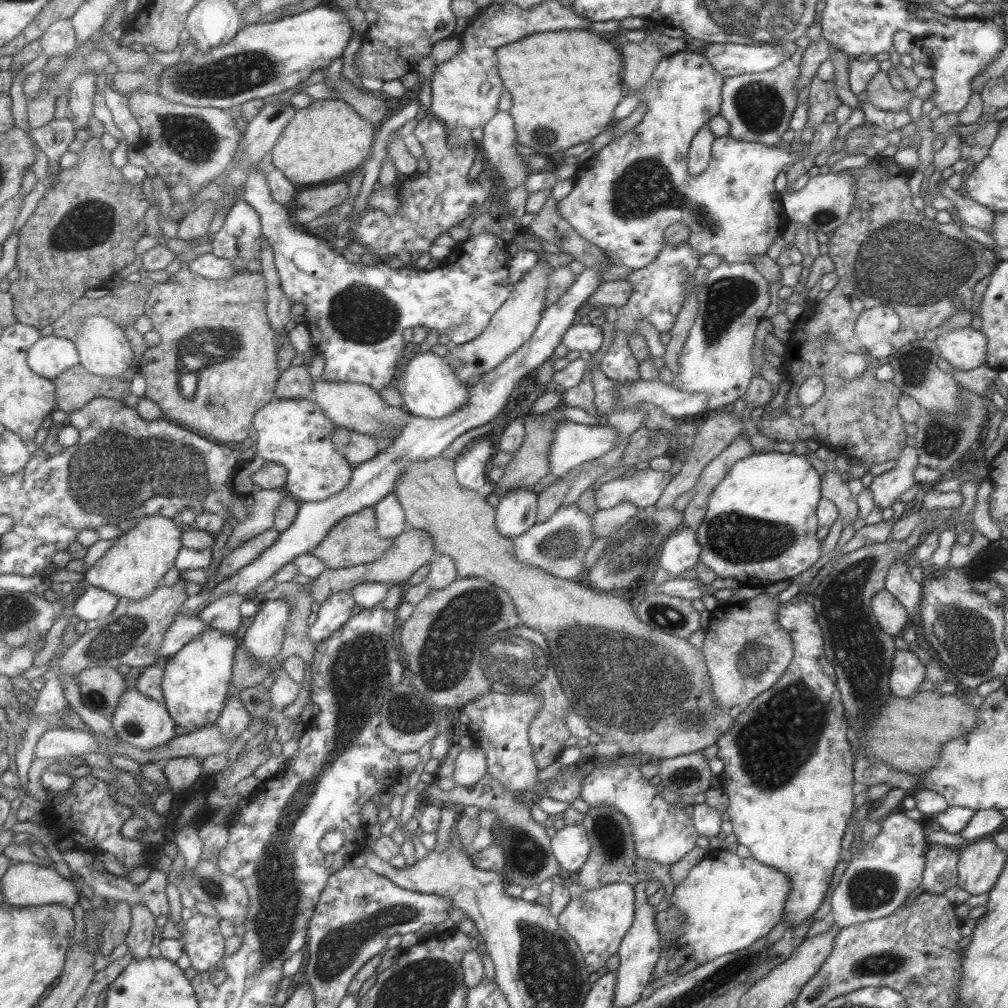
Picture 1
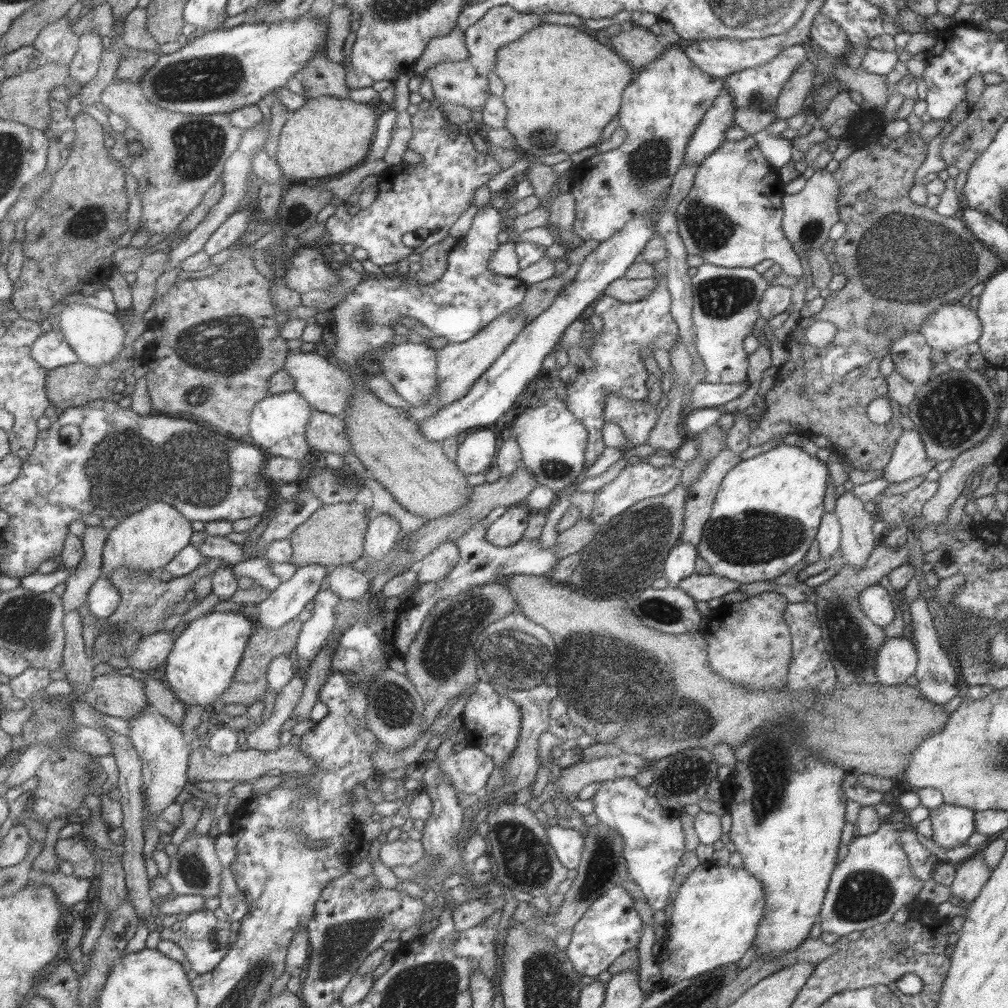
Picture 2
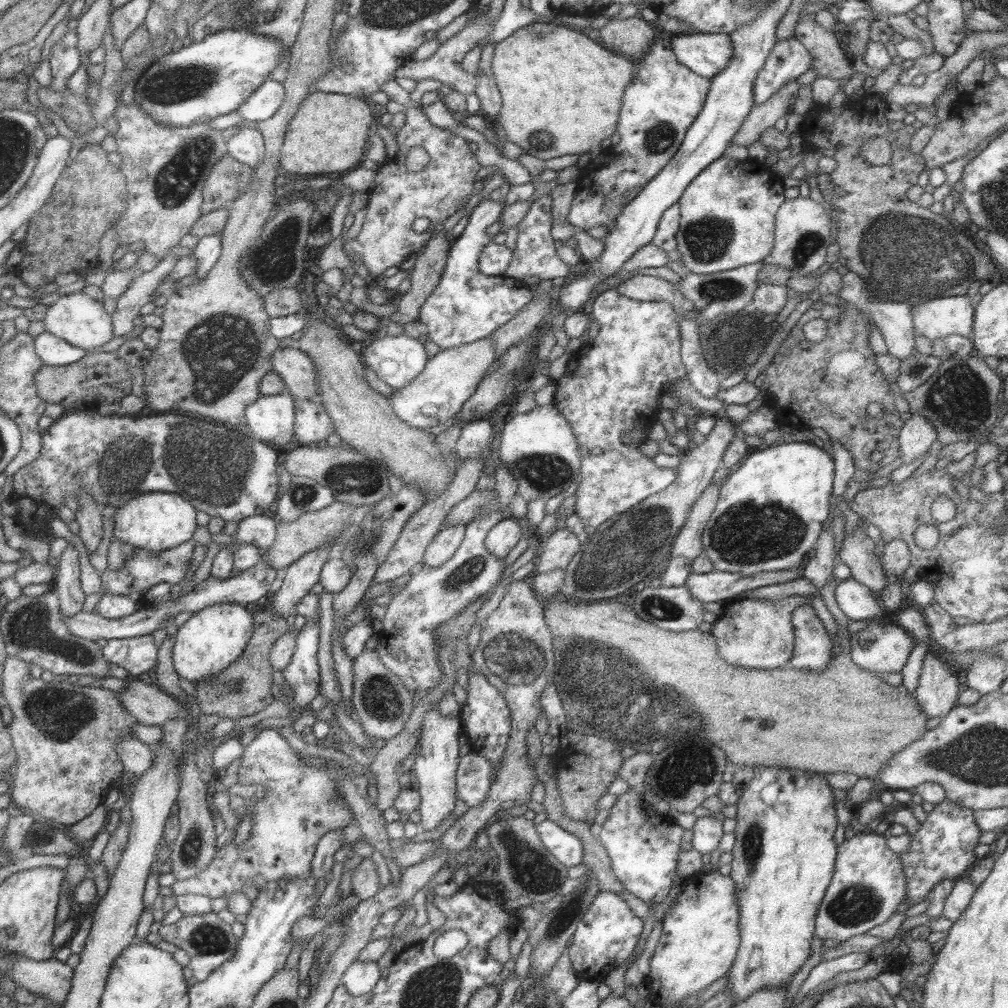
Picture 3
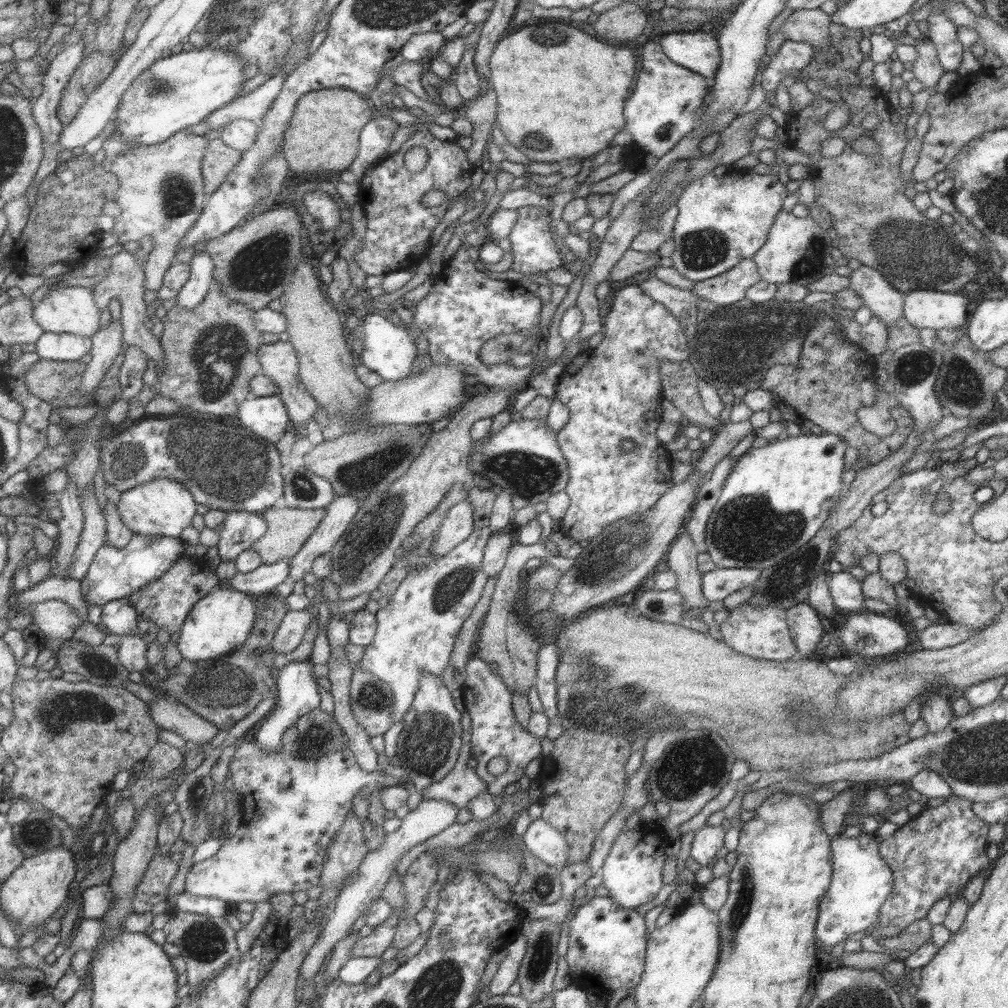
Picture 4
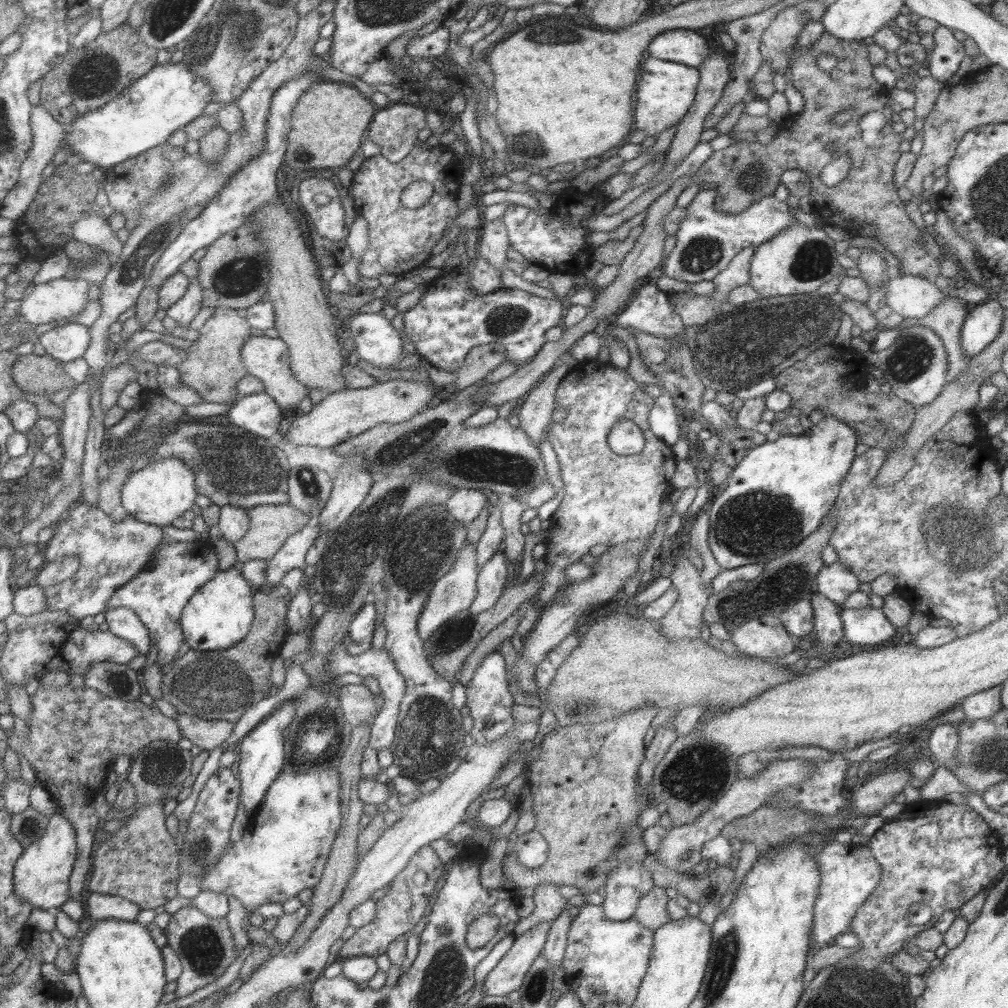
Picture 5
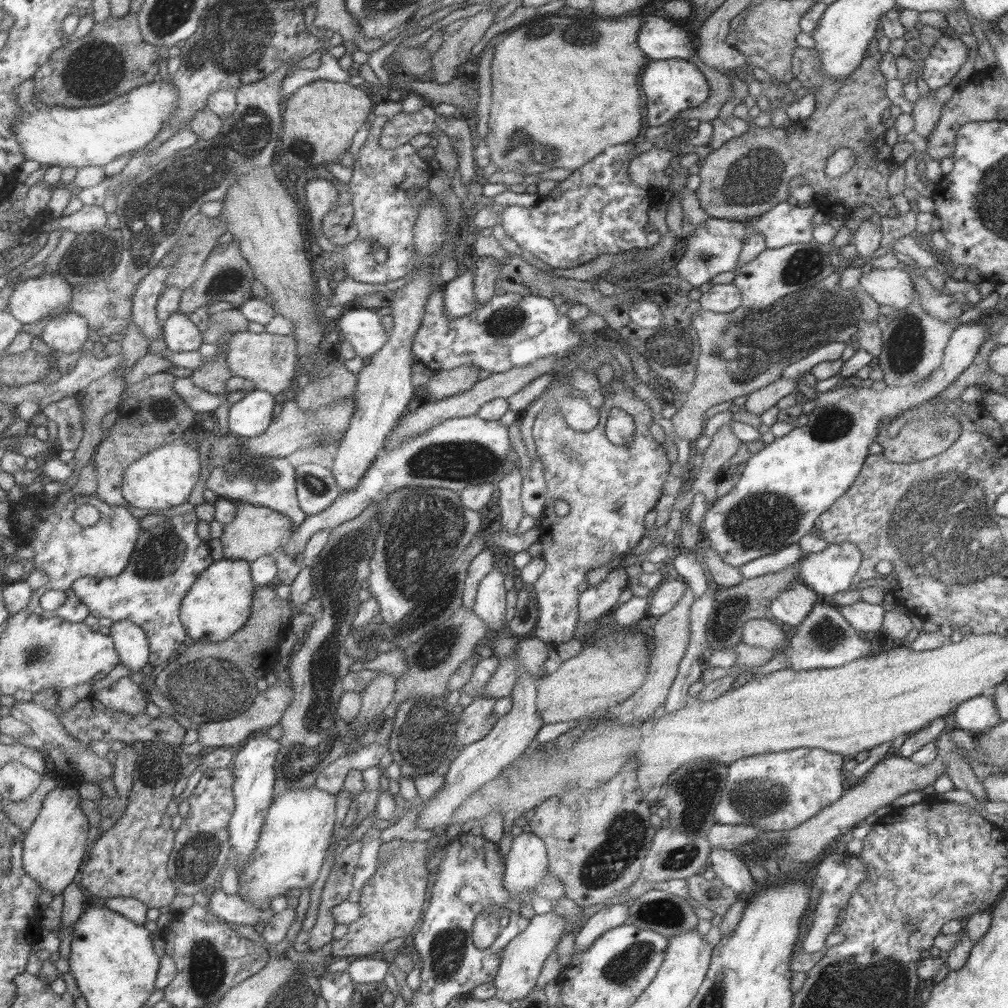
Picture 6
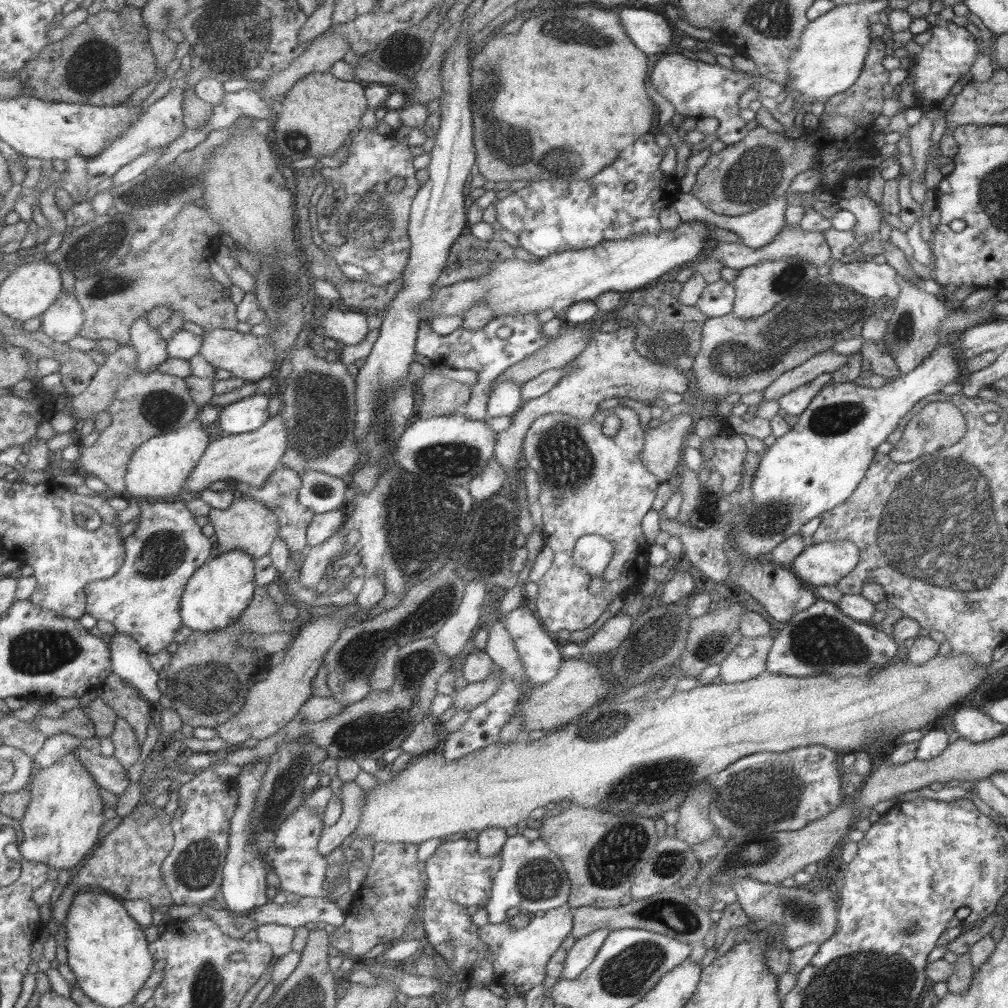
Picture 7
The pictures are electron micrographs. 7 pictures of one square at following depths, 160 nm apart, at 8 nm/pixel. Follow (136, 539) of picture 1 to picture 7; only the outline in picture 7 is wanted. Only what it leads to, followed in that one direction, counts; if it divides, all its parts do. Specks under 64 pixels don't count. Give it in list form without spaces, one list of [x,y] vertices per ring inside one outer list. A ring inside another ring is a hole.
[[[194,418],[181,428],[171,430],[167,434],[152,436],[142,442],[131,454],[124,474],[123,496],[136,502],[153,500],[167,501],[182,498],[183,487],[187,483],[188,474],[199,462],[211,437],[203,431],[203,425]]]

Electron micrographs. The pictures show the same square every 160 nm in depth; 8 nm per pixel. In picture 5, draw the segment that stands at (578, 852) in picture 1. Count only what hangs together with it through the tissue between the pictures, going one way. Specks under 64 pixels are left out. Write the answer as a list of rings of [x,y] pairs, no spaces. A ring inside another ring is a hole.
[[[532,830],[517,836],[512,845],[518,861],[529,870],[541,866],[547,860],[547,841],[537,831]]]

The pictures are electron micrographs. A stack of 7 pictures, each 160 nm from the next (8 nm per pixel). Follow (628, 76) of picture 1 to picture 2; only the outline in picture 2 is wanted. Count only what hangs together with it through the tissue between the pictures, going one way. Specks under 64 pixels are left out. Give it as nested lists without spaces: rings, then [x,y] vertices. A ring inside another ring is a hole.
[[[633,24],[629,32],[622,30],[615,36],[610,36],[611,48],[621,56],[629,67],[635,72],[640,72],[643,68],[661,57],[665,49],[669,47],[682,47],[684,41],[675,34],[659,34],[655,36],[648,28]]]

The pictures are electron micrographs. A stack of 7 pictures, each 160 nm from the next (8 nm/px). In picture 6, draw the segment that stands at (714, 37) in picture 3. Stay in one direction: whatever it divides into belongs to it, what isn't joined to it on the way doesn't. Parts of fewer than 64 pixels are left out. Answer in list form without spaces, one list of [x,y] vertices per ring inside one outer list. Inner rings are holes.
[[[645,16],[637,33],[637,46],[649,61],[677,58],[689,60],[695,55],[689,32],[669,17]]]

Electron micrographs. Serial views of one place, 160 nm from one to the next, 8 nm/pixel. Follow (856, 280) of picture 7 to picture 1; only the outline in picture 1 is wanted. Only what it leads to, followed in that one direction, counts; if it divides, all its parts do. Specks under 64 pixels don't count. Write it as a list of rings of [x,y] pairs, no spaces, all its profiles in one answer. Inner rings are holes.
[[[969,326],[938,330],[931,337],[940,358],[947,360],[954,370],[971,370],[985,362],[987,337],[980,330]]]

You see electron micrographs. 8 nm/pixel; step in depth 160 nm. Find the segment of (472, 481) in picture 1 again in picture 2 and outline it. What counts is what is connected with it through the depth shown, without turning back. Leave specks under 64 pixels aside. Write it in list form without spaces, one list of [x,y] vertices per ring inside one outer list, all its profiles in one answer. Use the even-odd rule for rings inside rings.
[[[472,429],[459,438],[454,462],[463,474],[485,474],[495,450],[495,434],[491,430]]]

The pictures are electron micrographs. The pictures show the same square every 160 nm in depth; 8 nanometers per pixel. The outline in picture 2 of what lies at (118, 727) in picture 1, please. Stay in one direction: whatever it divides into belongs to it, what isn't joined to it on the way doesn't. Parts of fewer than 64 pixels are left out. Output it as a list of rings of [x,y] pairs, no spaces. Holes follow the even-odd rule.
[[[151,707],[139,711],[128,718],[127,722],[128,737],[143,764],[141,768],[142,787],[147,794],[147,808],[151,812],[149,822],[154,826],[154,819],[169,803],[173,803],[173,799],[187,782],[186,762],[191,750],[187,747],[186,736],[181,733],[179,727]]]

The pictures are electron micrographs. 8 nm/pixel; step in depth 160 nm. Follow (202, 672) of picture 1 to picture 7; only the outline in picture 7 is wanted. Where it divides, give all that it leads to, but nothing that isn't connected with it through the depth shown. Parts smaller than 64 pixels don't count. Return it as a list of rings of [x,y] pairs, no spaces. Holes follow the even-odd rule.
[[[239,549],[221,553],[199,566],[188,579],[180,596],[180,619],[190,631],[213,632],[237,620],[254,593],[254,558]]]

